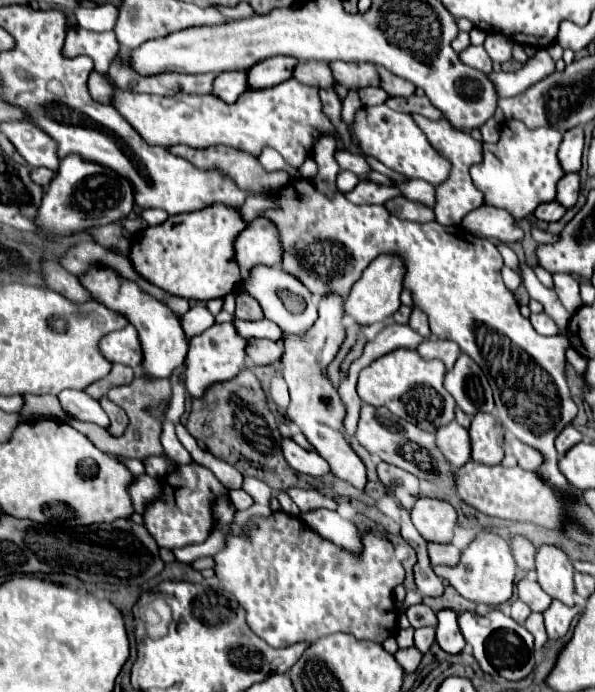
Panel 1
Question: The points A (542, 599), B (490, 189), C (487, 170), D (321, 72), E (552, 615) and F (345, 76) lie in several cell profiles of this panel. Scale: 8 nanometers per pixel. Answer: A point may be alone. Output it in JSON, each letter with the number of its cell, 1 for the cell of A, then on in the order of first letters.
{"A":1,"B":2,"C":2,"D":3,"E":4,"F":5}

